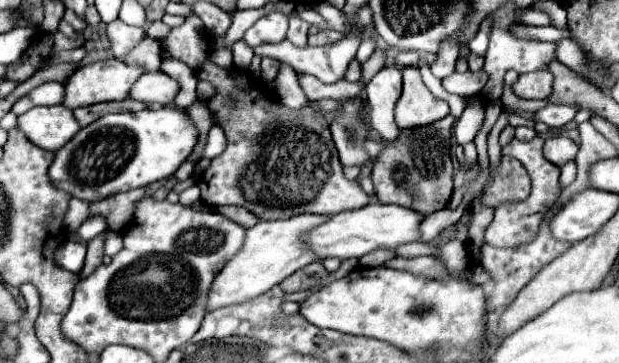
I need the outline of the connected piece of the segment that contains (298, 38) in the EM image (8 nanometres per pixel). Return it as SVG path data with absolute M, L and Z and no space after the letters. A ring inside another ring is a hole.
M289 17L289 41L293 45L299 45L299 47L307 45L307 29L309 29L309 23L305 23L299 17Z

